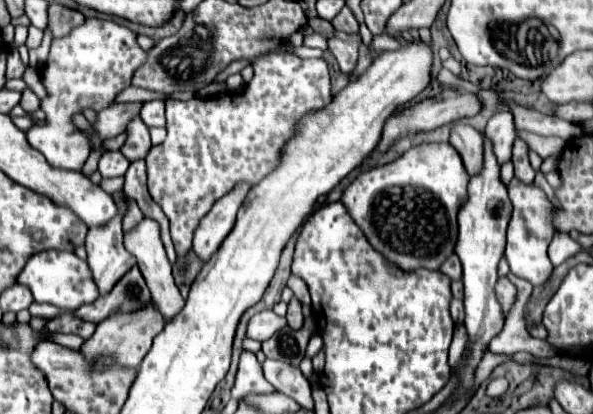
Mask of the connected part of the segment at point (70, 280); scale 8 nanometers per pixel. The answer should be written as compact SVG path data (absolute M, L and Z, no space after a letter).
M49 249L49 251L35 253L23 267L17 281L31 289L33 299L37 303L49 303L49 305L55 305L65 311L75 311L77 307L91 303L99 297L97 285L91 279L91 271L89 271L87 263L81 261L75 253L67 253L67 251L55 251L55 249L51 251Z

